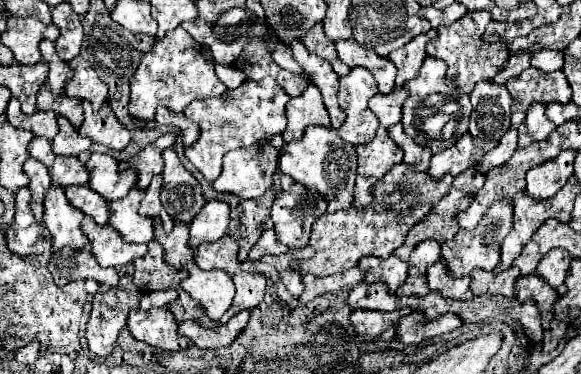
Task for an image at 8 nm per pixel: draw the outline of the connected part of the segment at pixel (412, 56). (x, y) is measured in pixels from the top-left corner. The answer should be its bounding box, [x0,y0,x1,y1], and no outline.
[387,29,437,89]

